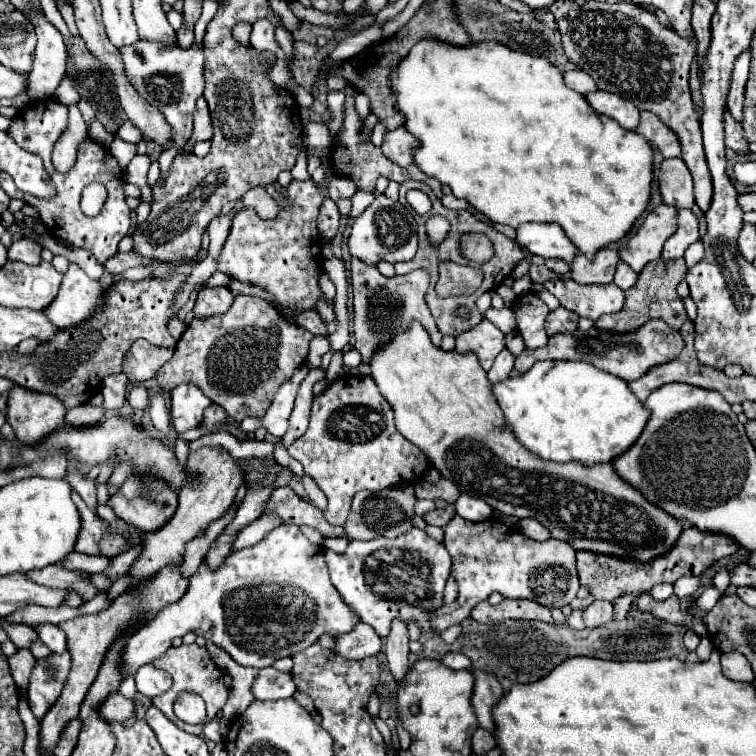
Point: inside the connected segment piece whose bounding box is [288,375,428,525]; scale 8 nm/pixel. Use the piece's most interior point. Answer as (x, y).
(351, 444)

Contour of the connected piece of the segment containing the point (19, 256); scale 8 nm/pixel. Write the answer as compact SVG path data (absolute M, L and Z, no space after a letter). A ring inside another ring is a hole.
M22 237L22 239L14 241L12 247L8 249L8 259L34 265L34 263L40 263L40 251L42 251L42 247L38 243L34 243L28 237Z

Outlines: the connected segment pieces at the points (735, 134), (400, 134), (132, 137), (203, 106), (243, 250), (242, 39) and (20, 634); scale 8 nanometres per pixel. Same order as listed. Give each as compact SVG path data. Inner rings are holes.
M728 109L724 111L724 131L726 131L726 147L730 147L732 151L736 153L744 153L748 151L748 143L744 141L744 129L742 129L742 123L736 121Z
M394 129L384 135L382 151L388 159L398 163L400 167L408 167L412 163L412 147L416 145L416 139L404 129Z
M126 121L124 125L120 125L120 131L116 131L116 135L120 139L124 139L124 141L130 141L130 143L138 143L142 139L142 133L130 121Z
M204 97L196 101L196 111L194 111L194 133L190 137L190 143L196 141L210 141L212 139L212 121L208 113L208 103Z
M290 181L286 193L280 195L282 205L278 205L280 211L274 219L260 219L254 207L246 207L234 217L234 227L218 257L218 271L264 289L282 309L286 307L298 313L308 309L316 311L316 303L324 299L318 285L322 269L318 253L314 253L314 247L320 247L316 217L324 193L318 191L314 181Z
M236 23L232 29L232 37L244 47L250 45L250 33L252 33L252 25L248 25L248 23Z
M4 623L2 629L8 633L10 641L12 641L18 649L30 647L30 645L38 639L38 635L34 633L36 629L34 629L34 627L28 627L28 625L20 625L20 623L16 623L16 625L14 625L14 623L8 625L8 623Z

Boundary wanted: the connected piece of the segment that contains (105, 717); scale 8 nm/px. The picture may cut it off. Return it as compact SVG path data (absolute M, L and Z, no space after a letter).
M110 693L98 707L102 721L126 721L134 713L134 701L122 697L120 693Z

